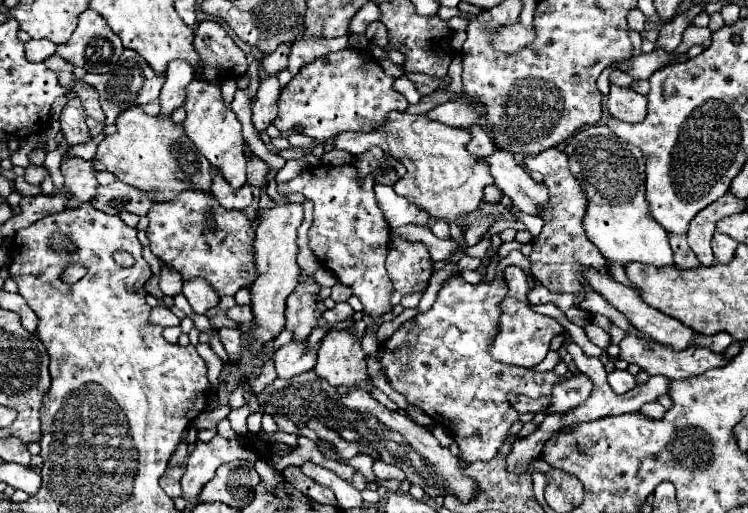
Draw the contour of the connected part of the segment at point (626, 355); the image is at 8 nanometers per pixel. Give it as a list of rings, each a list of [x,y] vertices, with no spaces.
[[[628,331],[620,343],[620,359],[624,359],[626,363],[636,363],[638,367],[642,367],[648,375],[664,375],[668,379],[686,379],[686,377],[694,377],[694,375],[702,375],[706,369],[714,369],[714,367],[722,367],[728,361],[724,359],[724,355],[712,355],[710,349],[698,349],[698,347],[688,347],[684,351],[674,351],[666,345],[660,345],[656,341],[652,341],[650,345],[650,337],[642,335],[640,331]]]

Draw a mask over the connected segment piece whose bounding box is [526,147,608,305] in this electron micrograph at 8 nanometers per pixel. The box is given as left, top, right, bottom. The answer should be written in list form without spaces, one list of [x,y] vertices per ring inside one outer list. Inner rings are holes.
[[[548,149],[540,155],[526,157],[526,167],[530,171],[540,171],[544,175],[544,185],[548,189],[548,205],[542,205],[538,209],[538,215],[544,219],[544,227],[540,235],[532,243],[530,263],[532,263],[532,275],[534,279],[544,285],[550,293],[574,293],[576,305],[584,299],[584,285],[586,279],[582,279],[582,267],[598,267],[598,271],[608,273],[608,263],[594,247],[594,243],[586,237],[586,231],[582,227],[582,219],[588,207],[588,199],[574,175],[568,169],[568,157],[560,149]]]

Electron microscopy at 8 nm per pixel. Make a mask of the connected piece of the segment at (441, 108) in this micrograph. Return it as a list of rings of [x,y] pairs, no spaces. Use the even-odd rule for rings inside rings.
[[[446,101],[446,103],[430,109],[426,113],[426,117],[446,123],[450,127],[470,127],[470,125],[478,123],[480,113],[478,113],[476,105],[470,105],[464,101]]]

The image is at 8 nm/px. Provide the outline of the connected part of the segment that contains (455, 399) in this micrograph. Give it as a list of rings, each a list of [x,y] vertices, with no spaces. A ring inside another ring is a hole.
[[[462,277],[446,279],[432,309],[400,325],[388,343],[378,345],[376,357],[366,359],[370,377],[384,373],[390,387],[402,393],[410,405],[420,407],[436,423],[450,429],[460,447],[460,459],[466,463],[490,461],[498,455],[510,425],[518,421],[518,413],[508,403],[508,393],[552,397],[556,383],[574,377],[570,371],[562,377],[554,371],[526,371],[490,357],[490,343],[498,331],[498,305],[506,291],[506,281],[470,285]]]

